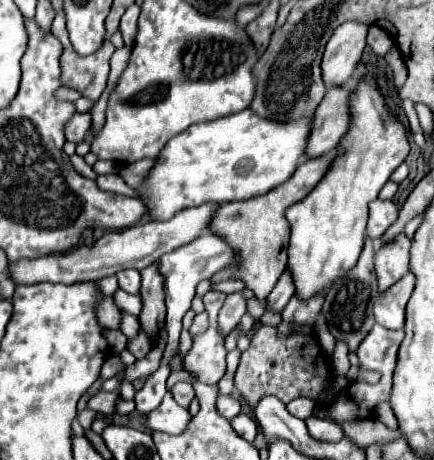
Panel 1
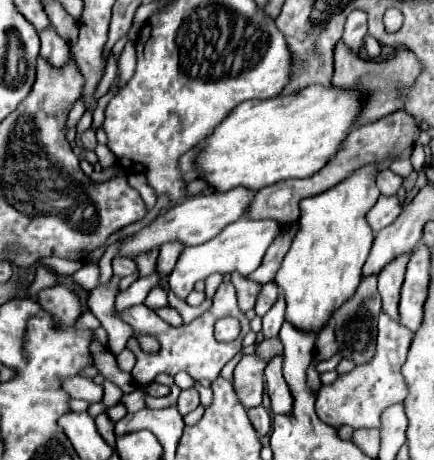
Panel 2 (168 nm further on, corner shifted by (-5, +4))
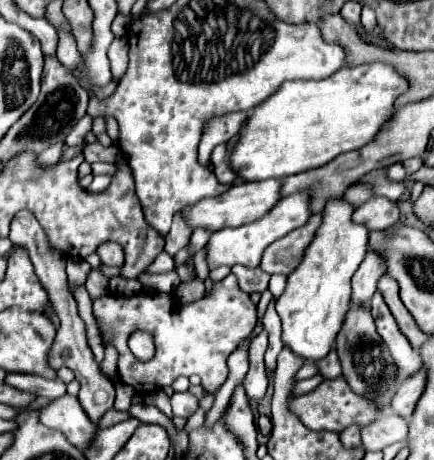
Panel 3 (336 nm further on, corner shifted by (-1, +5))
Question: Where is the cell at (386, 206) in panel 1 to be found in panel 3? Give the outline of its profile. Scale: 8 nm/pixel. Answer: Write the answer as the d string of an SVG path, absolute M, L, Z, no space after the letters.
M372 197L354 209L352 221L368 227L370 231L376 231L376 229L382 231L382 229L388 229L390 225L394 225L398 221L398 217L400 217L400 213L398 213L398 207L394 201L384 199L384 197Z

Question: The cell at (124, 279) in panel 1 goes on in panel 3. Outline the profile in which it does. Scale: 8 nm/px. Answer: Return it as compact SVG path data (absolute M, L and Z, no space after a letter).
M106 241L104 245L100 245L96 249L96 253L100 255L100 259L102 259L104 265L110 265L112 267L112 265L122 265L124 263L124 251L114 241Z

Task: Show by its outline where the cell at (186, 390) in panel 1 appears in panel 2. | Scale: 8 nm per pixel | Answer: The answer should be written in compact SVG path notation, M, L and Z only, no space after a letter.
M188 388L188 390L180 392L180 398L178 398L178 410L180 410L180 414L192 412L198 404L200 404L200 400L198 400L196 388Z

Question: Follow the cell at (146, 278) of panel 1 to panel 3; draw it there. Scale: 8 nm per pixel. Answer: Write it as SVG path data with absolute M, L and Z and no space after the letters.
M176 213L176 215L174 215L174 221L172 221L172 229L170 229L168 235L166 235L166 247L164 247L164 249L166 249L170 255L176 255L182 247L188 245L190 235L192 235L192 231L188 229L184 217L180 217L180 213Z

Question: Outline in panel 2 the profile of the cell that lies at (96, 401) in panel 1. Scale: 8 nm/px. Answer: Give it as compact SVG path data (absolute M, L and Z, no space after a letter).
M68 378L64 382L64 390L72 396L72 398L80 398L80 400L86 400L88 404L92 402L100 402L102 396L104 396L104 388L94 384L90 378Z

